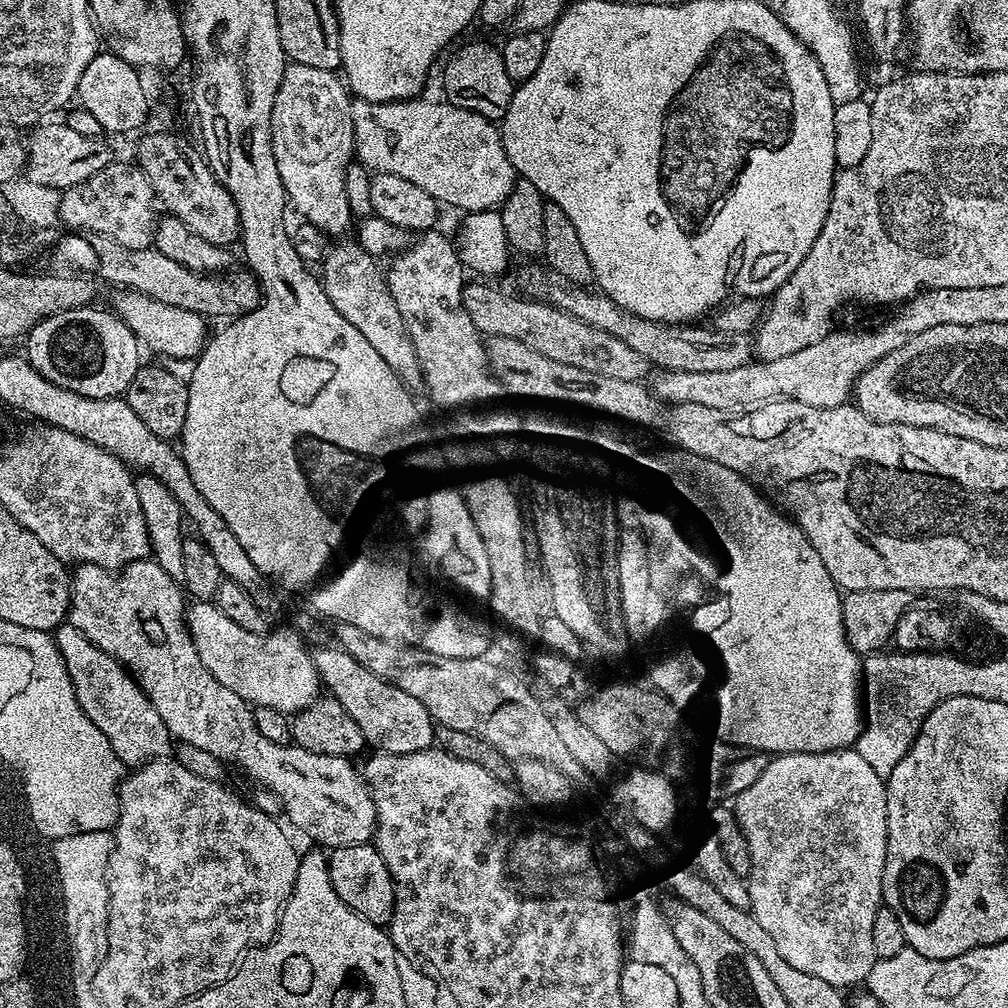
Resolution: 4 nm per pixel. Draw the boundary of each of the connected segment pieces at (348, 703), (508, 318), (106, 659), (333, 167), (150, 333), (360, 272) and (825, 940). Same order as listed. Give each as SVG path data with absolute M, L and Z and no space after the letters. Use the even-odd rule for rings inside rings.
M338 646L331 647L313 651L312 664L318 670L327 695L342 702L342 710L358 722L358 730L362 730L362 738L369 749L390 754L414 754L433 747L434 721L418 698L398 690L398 686L378 678L378 674L370 674L366 666L350 658L350 654Z
M465 283L464 305L466 314L470 314L470 322L474 322L474 326L485 337L518 338L518 342L526 342L530 350L538 350L538 354L546 354L546 358L554 358L554 362L582 366L582 370L591 370L594 374L610 374L623 380L643 381L644 375L650 371L648 360L633 347L626 346L622 338L614 338L614 334L606 334L606 330L598 330L542 300L525 298L523 295L511 296L510 293L495 288L492 285L495 283L480 283L484 284Z
M67 622L55 629L54 639L72 679L78 706L82 706L86 718L106 734L110 750L118 754L125 769L142 768L173 755L174 741L170 730L166 730L166 722L162 722L158 710L154 710L154 702L146 698L131 672L115 656L94 646L90 638Z
M288 62L284 65L278 94L274 94L274 110L270 110L274 162L278 162L278 174L282 178L287 203L291 207L293 204L304 215L301 217L307 223L316 226L329 238L342 235L354 224L350 202L346 196L346 170L348 165L353 163L356 151L352 102L353 97L345 81L336 72L318 70L318 66L302 66Z
M120 290L115 293L111 307L120 321L135 334L145 349L148 348L168 360L191 360L204 351L210 339L210 331L205 317L194 314L190 310L178 310L178 306L170 306L166 302L158 302L141 292ZM116 307L116 308L115 308Z
M355 239L344 240L341 244L333 243L322 260L322 283L334 310L338 310L338 314L342 314L350 326L364 335L366 342L378 350L382 362L394 370L404 387L416 394L425 387L424 370L419 364L414 342L410 342L406 322L402 322L402 314L398 314L398 306L388 289L385 273L376 262L377 257L368 253Z
M844 748L839 752L819 752L818 754L802 754L801 752L786 752L776 754L769 759L766 770L758 777L754 786L742 790L734 801L734 811L738 826L742 826L742 834L746 834L746 846L750 846L750 862L752 869L748 875L750 890L750 911L758 918L760 925L766 929L766 934L774 938L774 946L778 946L778 954L794 966L794 970L803 970L805 974L814 974L823 978L835 988L848 990L851 984L863 985L867 981L870 970L878 959L874 950L874 918L882 906L882 874L886 866L886 842L888 841L888 815L886 814L885 777L874 774L869 764L852 748Z

